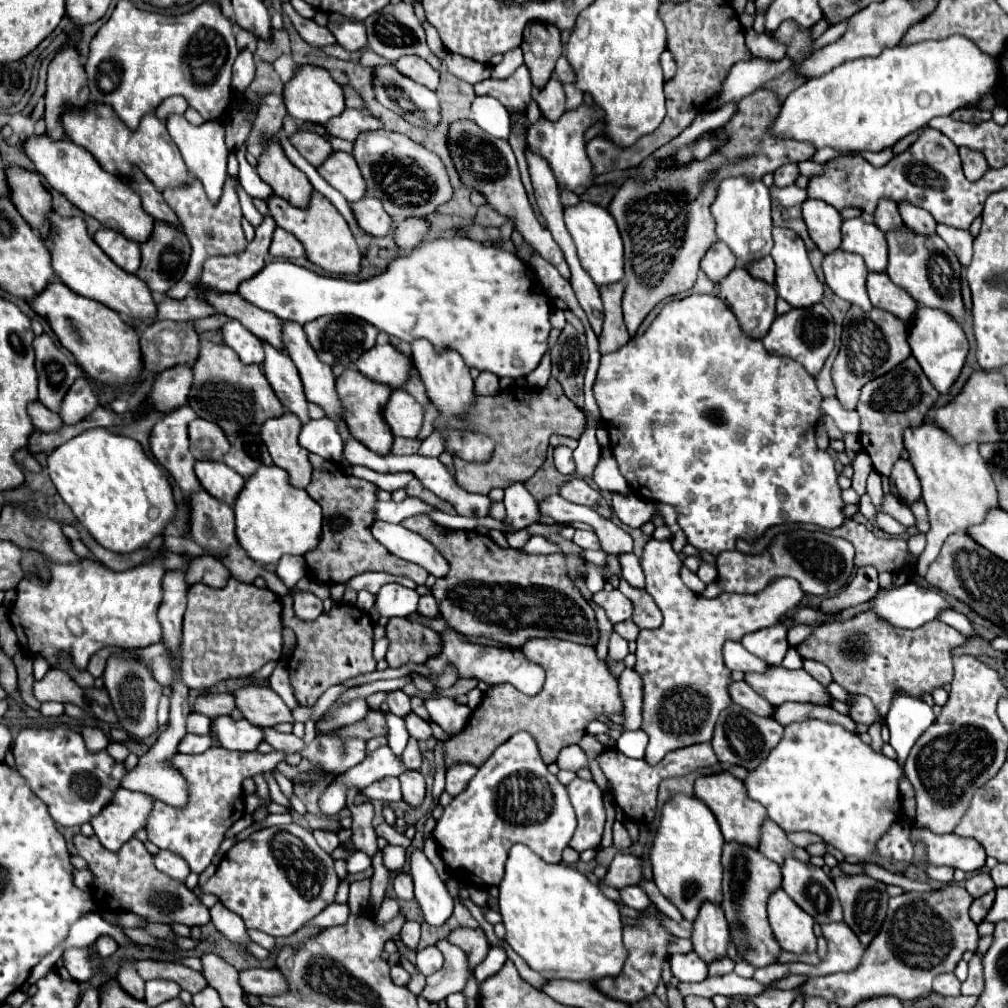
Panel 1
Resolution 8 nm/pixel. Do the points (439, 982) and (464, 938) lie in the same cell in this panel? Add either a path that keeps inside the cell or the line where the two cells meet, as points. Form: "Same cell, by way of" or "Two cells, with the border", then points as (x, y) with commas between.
Two cells, with the border (448, 938), (452, 945), (459, 947), (468, 955), (471, 964), (476, 967)

